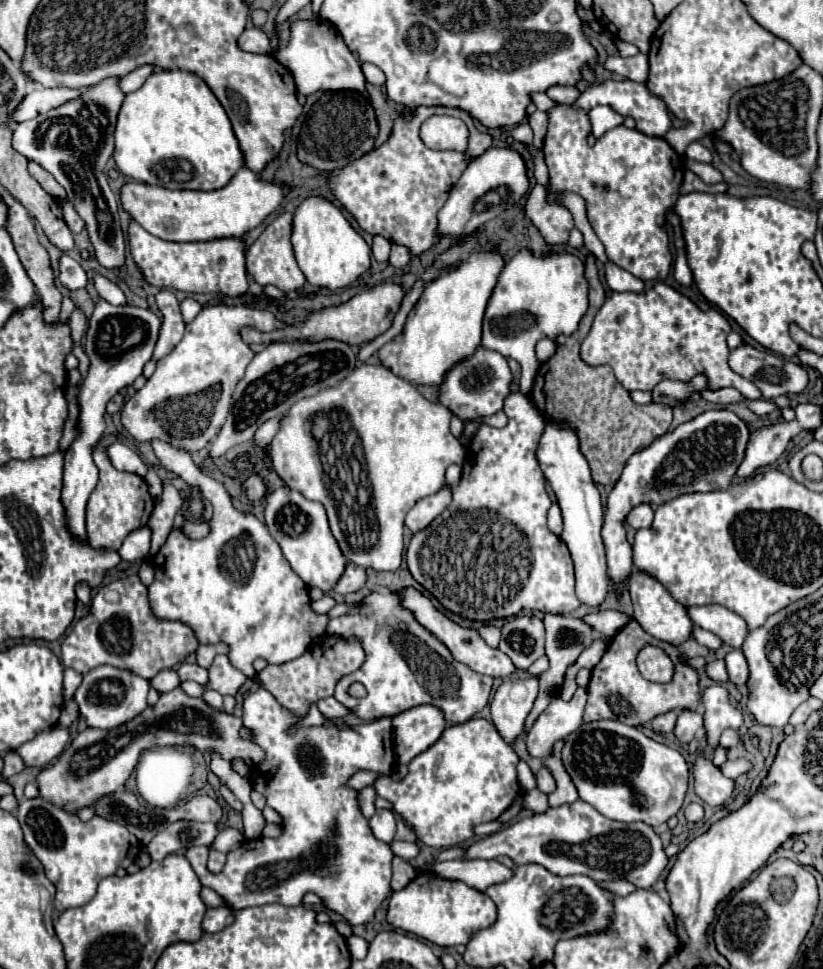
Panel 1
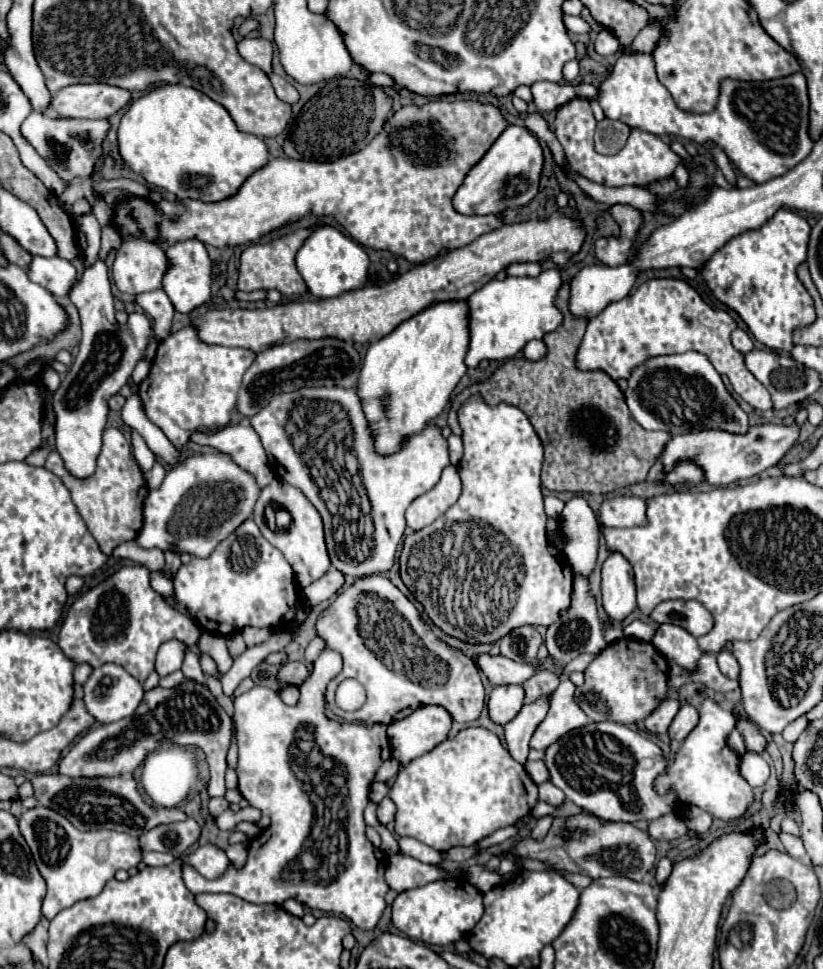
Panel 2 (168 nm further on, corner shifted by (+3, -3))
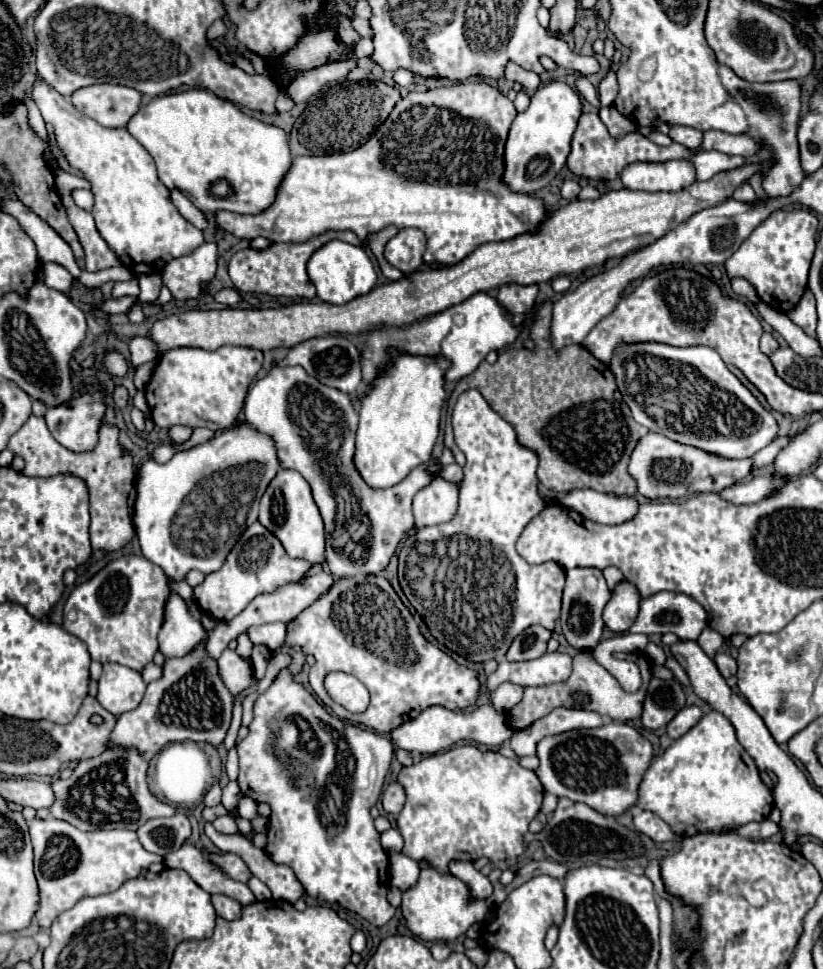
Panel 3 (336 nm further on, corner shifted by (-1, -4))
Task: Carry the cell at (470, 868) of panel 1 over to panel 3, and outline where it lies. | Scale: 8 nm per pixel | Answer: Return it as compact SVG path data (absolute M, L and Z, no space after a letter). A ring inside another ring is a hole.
M391 854L389 856L389 878L391 878L391 886L399 888L401 892L413 888L419 882L419 864L405 856L405 854Z

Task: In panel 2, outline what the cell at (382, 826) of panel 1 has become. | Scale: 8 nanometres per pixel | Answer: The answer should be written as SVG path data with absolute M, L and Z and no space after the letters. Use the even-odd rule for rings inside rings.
M383 797L383 801L377 805L377 817L383 825L387 825L395 819L395 811L397 811L397 807L389 797Z

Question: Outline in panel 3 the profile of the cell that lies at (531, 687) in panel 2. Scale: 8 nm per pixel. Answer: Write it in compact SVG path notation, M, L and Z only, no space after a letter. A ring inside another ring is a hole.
M577 652L577 656L573 658L573 672L571 676L565 680L565 682L557 682L557 684L549 684L549 686L537 686L537 688L525 688L525 696L523 700L519 702L519 706L515 706L515 710L511 710L511 714L507 716L509 720L509 726L513 730L521 730L521 728L527 728L529 724L533 724L535 720L543 718L545 714L549 714L551 710L559 708L559 706L565 706L565 708L581 708L581 710L593 710L601 716L609 716L611 720L621 720L621 722L627 722L627 720L635 720L641 716L643 712L643 700L645 700L645 694L647 694L647 686L649 686L649 680L651 680L651 662L649 658L643 654L643 652L631 652L631 654L615 654L617 658L623 658L623 660L633 660L639 664L639 670L641 670L641 676L643 676L643 686L639 692L635 694L629 694L625 692L617 678L611 676L611 672L607 672L601 664L597 664L589 652Z

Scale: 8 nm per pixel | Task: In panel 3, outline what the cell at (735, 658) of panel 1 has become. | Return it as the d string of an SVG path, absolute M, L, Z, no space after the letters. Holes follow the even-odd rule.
M717 652L715 664L717 664L719 672L723 674L723 678L729 678L729 676L737 674L737 662L729 652Z

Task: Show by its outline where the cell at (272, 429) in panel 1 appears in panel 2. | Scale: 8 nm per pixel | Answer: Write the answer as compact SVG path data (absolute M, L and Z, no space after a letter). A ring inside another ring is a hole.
M227 425L215 433L191 433L193 443L209 445L221 453L233 457L233 461L245 471L253 473L257 483L265 487L273 479L273 471L269 469L269 461L265 449L257 437L257 433L249 425Z

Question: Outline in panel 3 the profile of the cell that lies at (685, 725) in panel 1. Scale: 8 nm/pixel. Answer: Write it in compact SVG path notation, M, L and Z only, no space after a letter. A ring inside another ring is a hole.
M685 706L669 724L667 724L667 734L677 740L683 734L687 734L699 720L701 720L703 712L697 706Z

